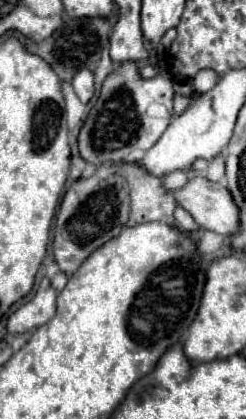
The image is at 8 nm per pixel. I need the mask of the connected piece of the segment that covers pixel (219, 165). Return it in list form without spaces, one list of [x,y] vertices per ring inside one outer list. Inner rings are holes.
[[[218,154],[216,158],[210,160],[210,166],[208,166],[208,180],[218,182],[222,176],[224,176],[224,154]]]

